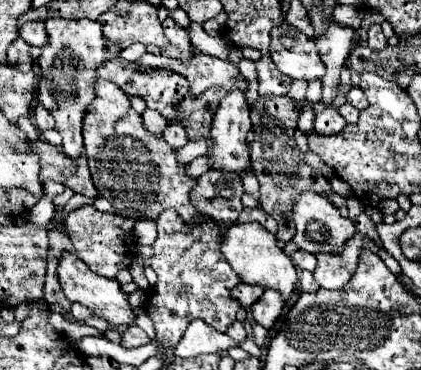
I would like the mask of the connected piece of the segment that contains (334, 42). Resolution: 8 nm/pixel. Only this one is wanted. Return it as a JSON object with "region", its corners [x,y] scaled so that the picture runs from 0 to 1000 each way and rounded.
{"region":[[[786,51],[777,62],[772,84],[748,100],[748,116],[753,116],[753,138],[762,149],[762,165],[777,181],[777,197],[762,214],[762,224],[767,224],[767,268],[762,273],[772,284],[781,284],[791,273],[791,262],[800,257],[810,181],[843,127],[843,84],[834,73],[800,62],[796,51]]]}

